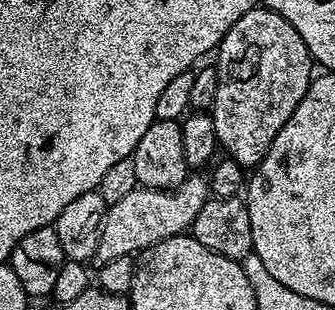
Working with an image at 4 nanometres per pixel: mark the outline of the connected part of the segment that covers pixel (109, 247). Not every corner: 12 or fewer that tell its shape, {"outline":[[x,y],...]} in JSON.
{"outline":[[200,174],[107,205],[97,265],[185,235],[210,199]]}

